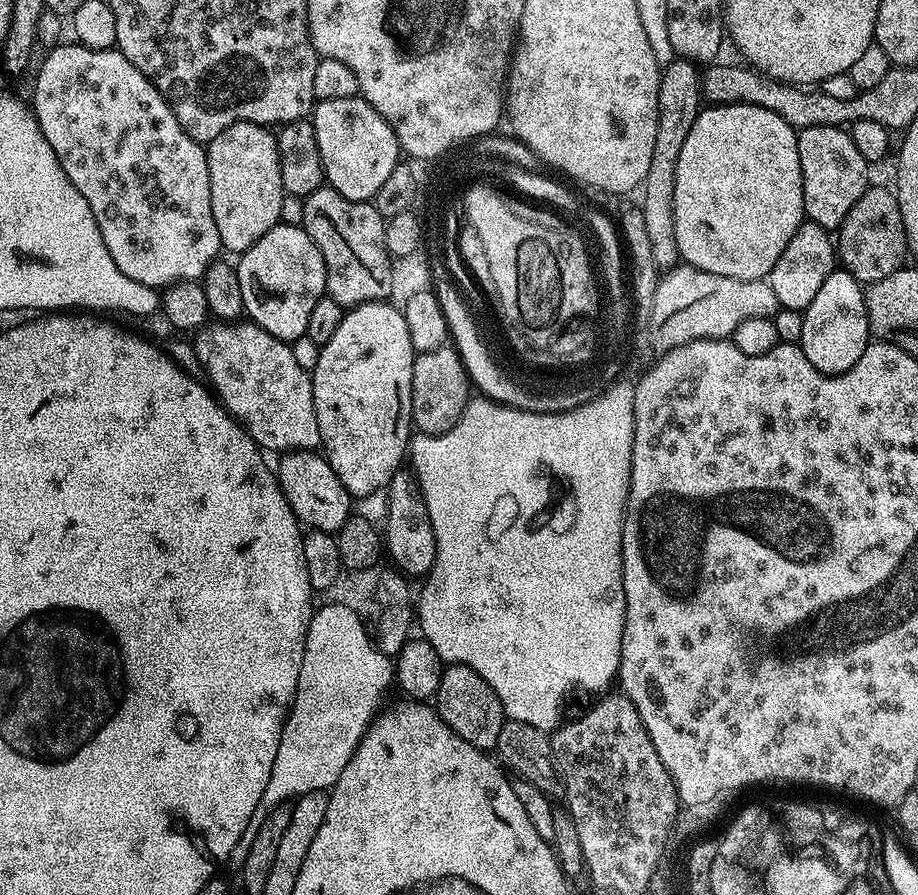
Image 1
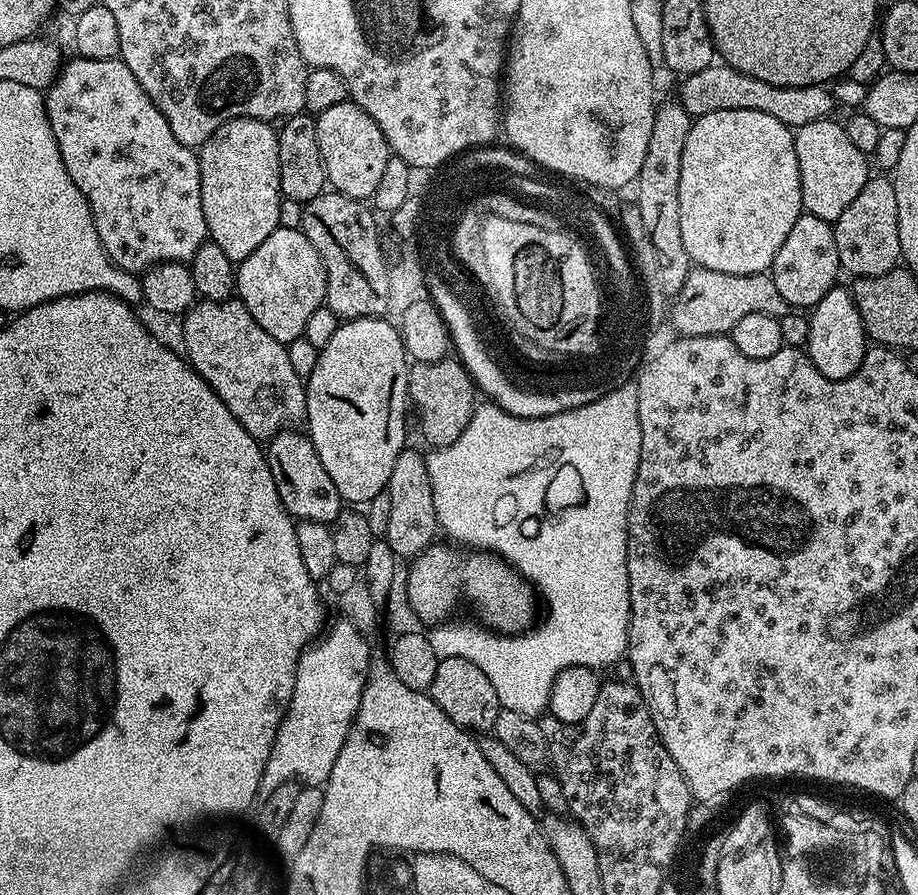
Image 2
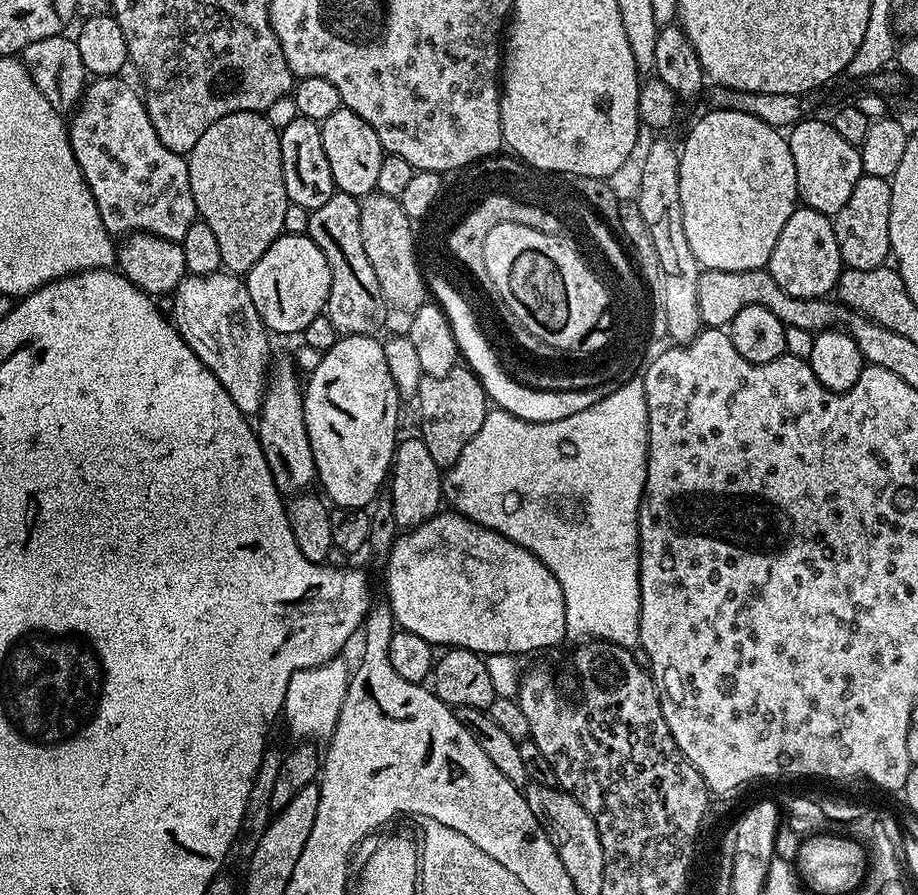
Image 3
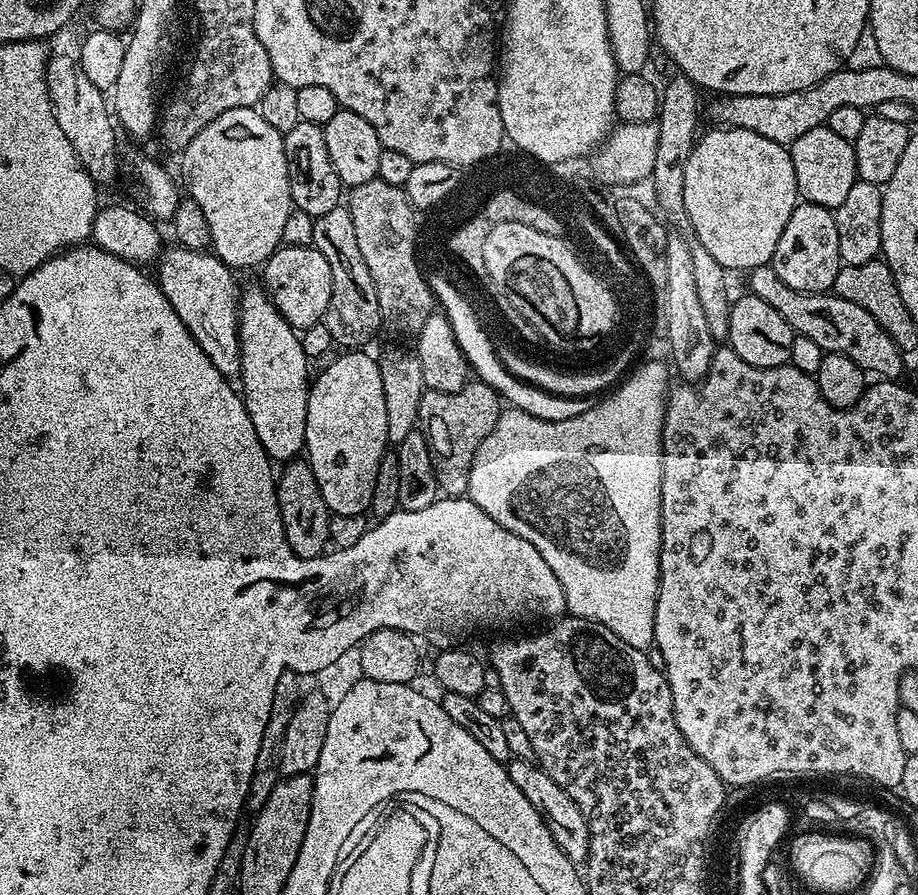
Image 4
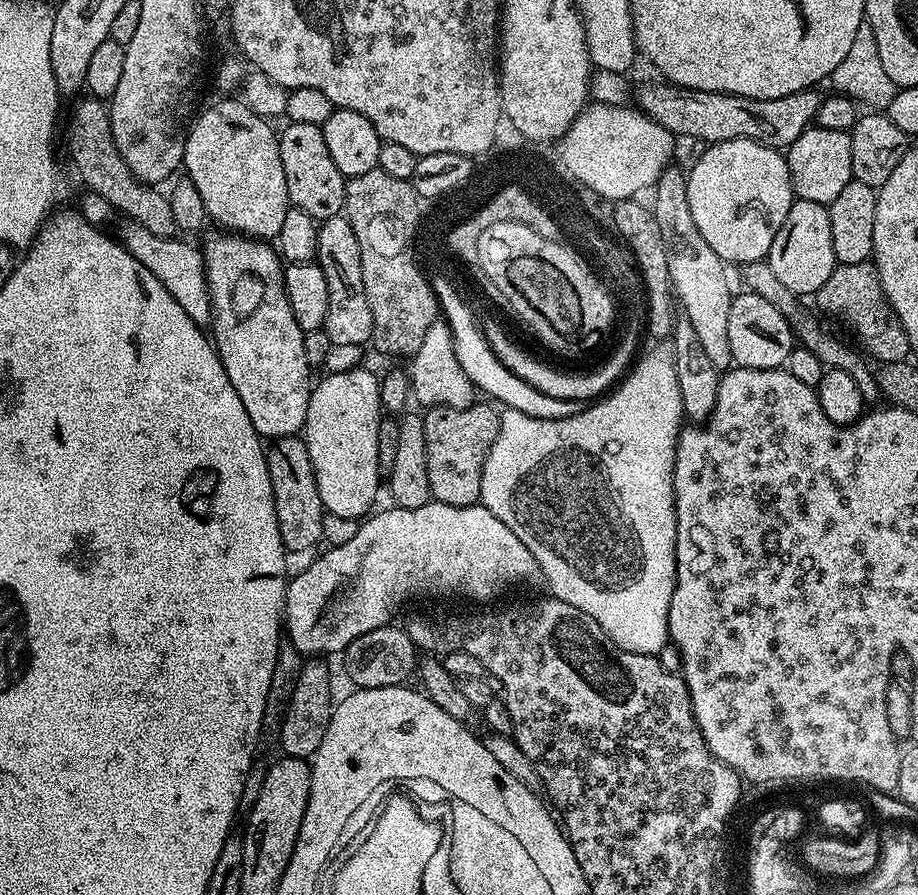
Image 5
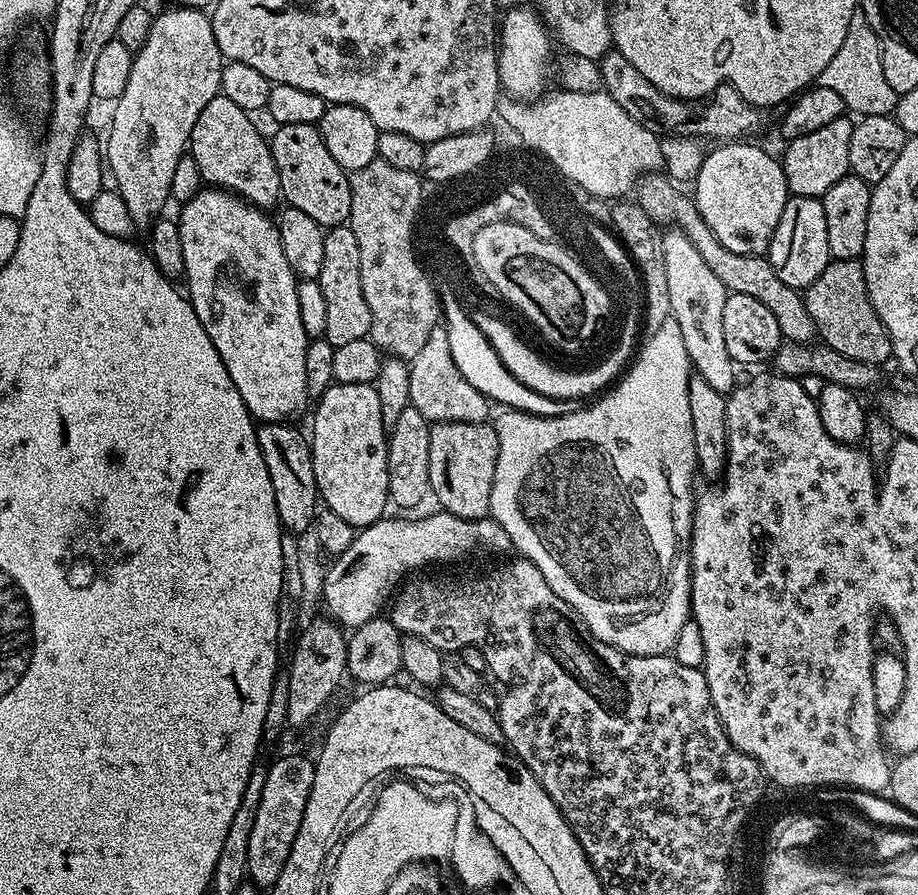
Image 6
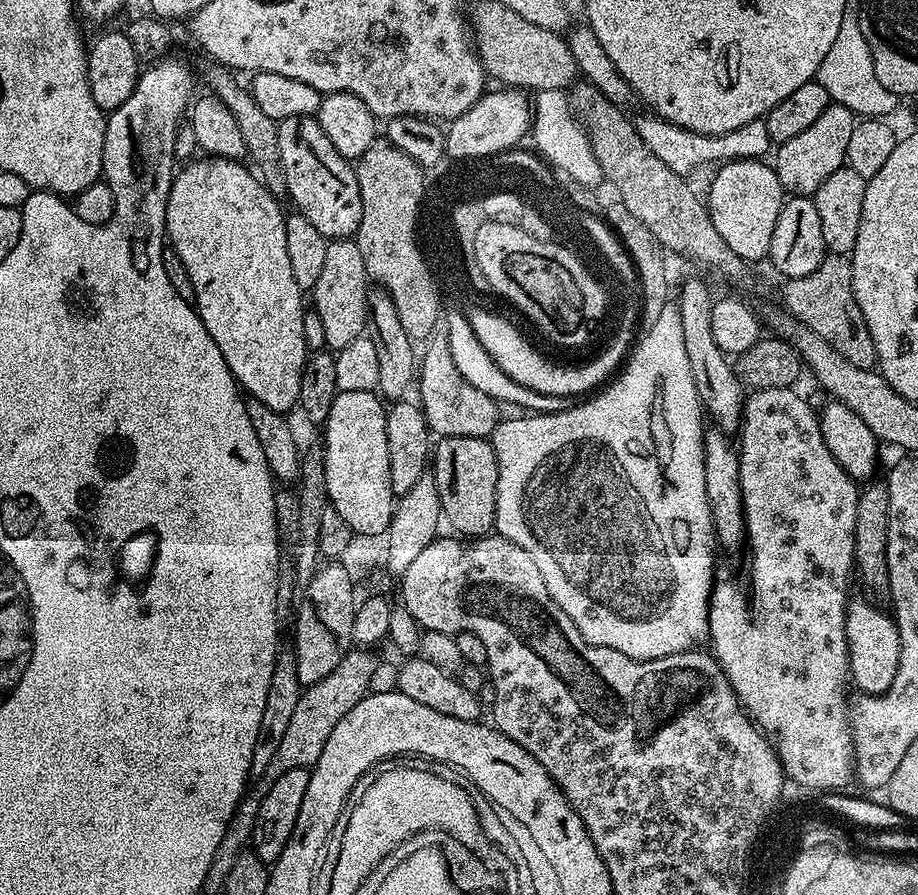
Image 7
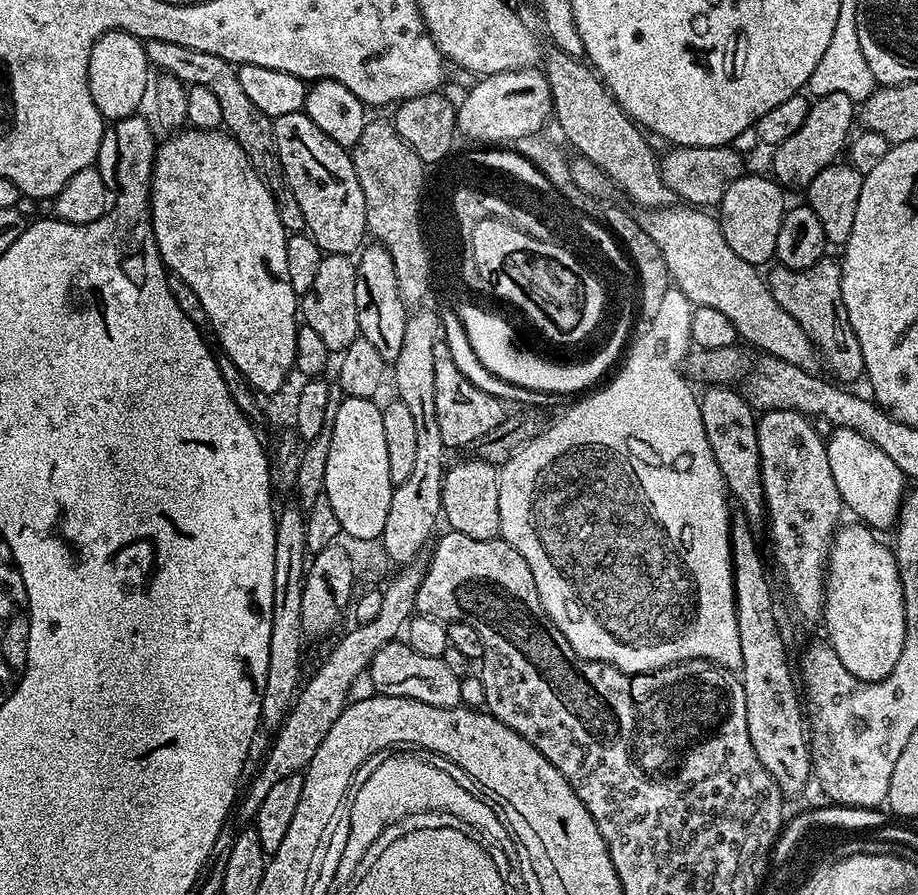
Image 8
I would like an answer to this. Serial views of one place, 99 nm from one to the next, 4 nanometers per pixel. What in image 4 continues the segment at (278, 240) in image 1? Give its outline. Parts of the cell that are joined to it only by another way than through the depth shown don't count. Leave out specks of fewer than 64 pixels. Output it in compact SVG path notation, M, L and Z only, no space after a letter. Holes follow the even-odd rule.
M281 246L262 266L264 281L262 287L274 302L278 314L290 322L290 326L303 330L323 321L326 310L330 306L332 279L330 265L326 257L311 246Z

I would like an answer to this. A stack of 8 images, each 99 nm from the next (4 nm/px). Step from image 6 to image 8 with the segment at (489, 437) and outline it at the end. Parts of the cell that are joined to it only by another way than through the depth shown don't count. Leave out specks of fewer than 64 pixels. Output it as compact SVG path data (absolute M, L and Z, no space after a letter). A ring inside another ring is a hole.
M469 458L457 464L449 463L442 482L440 510L447 527L470 538L494 540L500 536L500 515L498 514L498 486L500 474L495 464Z

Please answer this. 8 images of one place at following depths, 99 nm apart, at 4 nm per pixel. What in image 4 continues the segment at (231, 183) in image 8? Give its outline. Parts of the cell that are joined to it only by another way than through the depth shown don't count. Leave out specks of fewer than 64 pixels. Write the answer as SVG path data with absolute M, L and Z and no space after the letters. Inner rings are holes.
M245 287L240 294L240 375L238 377L238 384L241 384L239 384L239 387L242 389L246 410L250 414L250 422L254 422L254 430L258 430L258 442L262 442L262 446L266 450L269 460L273 462L295 460L304 452L306 410L308 409L308 389L310 387L310 375L308 376L308 372L310 373L310 357L302 350L302 342L300 341L297 329L292 328L290 322L286 322L286 318L282 318L282 314L278 314L274 302L269 298L263 287Z

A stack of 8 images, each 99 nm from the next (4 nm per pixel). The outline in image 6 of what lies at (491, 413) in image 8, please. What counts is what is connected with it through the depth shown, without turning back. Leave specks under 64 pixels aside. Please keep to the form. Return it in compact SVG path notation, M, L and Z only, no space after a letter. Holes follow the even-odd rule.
M439 322L434 326L422 350L410 359L408 373L410 374L410 407L418 410L418 414L422 414L422 418L426 418L432 424L442 422L483 424L489 419L490 401L458 370L457 363L450 354L447 330L443 323Z

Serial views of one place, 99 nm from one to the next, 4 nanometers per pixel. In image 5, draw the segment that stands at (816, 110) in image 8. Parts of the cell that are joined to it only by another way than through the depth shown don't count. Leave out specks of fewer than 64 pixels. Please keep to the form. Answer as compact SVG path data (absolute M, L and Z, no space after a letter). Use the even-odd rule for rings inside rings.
M811 127L806 129L788 149L786 149L788 173L792 179L793 193L799 199L830 205L838 193L852 181L851 138L842 130L826 130Z

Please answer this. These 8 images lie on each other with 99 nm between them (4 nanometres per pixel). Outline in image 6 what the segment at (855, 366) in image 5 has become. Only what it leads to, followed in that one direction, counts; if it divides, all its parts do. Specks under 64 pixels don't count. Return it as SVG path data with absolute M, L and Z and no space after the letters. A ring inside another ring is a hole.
M655 172L643 176L638 182L639 190L640 194L636 196L636 202L642 209L646 210L646 214L662 226L672 225L673 227L682 229L690 238L690 242L694 243L694 248L698 254L701 254L702 258L705 259L706 266L721 279L722 284L726 286L729 292L747 294L762 302L777 319L780 335L785 341L789 343L811 343L817 337L818 333L813 319L810 318L810 314L805 308L803 295L797 289L786 285L778 278L777 274L774 273L773 267L770 266L767 257L735 254L734 251L727 250L726 246L722 245L722 242L718 242L718 238L714 237L714 232L706 225L705 219L702 218L701 212L696 206L695 199L689 193L688 195L680 194L679 190L681 189L667 175Z

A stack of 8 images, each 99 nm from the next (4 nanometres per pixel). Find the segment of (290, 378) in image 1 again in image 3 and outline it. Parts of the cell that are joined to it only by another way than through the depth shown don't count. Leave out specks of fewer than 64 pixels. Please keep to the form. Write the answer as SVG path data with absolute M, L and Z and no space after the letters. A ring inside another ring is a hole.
M221 270L209 276L185 275L176 291L171 293L171 319L180 336L198 354L198 358L226 386L230 398L234 398L234 406L245 414L256 414L260 411L260 403L264 400L264 390L268 386L270 377L270 363L268 364L268 339L270 333L265 328L258 310L254 310L254 302L250 302L250 290L247 283L239 275L227 270Z

